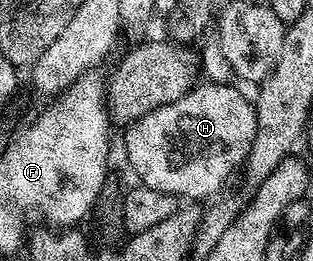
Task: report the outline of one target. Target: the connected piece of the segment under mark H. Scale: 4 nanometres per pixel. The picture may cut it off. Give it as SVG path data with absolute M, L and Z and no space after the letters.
M204 83L192 88L186 92L182 97L178 97L178 101L174 101L170 105L162 105L158 109L154 109L150 113L141 116L140 119L135 119L133 123L127 124L124 135L124 151L128 154L128 163L132 166L132 171L137 175L139 182L146 187L152 187L155 191L165 191L168 195L179 195L188 201L201 201L207 200L209 197L215 196L216 191L228 178L232 175L232 170L239 168L247 159L252 142L256 136L256 109L251 98L248 99L236 87L231 87L228 83Z

